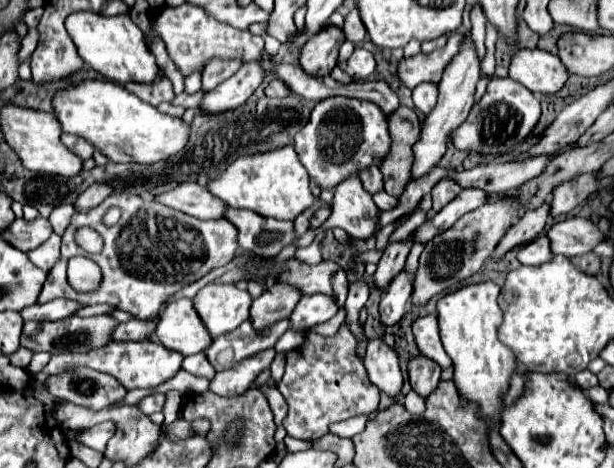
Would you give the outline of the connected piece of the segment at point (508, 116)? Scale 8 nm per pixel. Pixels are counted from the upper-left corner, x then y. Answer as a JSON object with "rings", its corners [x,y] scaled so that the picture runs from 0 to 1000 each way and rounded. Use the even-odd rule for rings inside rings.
{"rings":[[[805,165],[795,177],[788,207],[765,233],[762,254],[733,284],[733,301],[749,323],[779,323],[785,331],[824,331],[844,318],[870,280],[879,254],[879,216],[857,186],[834,169]]]}

